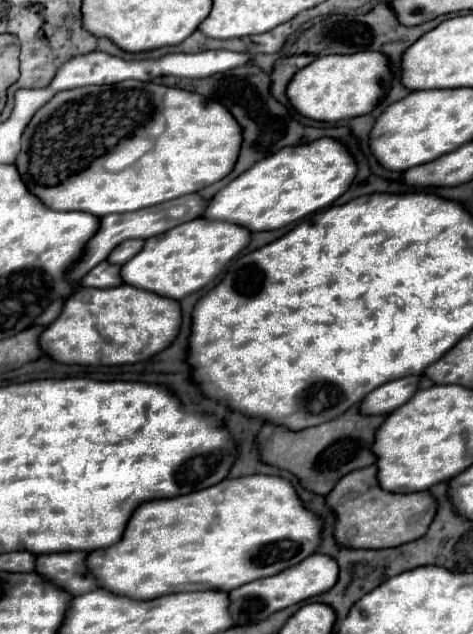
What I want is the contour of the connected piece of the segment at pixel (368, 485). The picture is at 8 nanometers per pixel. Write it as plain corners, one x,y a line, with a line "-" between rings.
366,466
362,470
352,470
346,474
334,490
326,496
326,502
336,512
336,530
334,536
338,544
348,548
392,548
416,538
422,538
434,520
438,504
434,496
426,492
396,494
386,492
378,484
378,466

